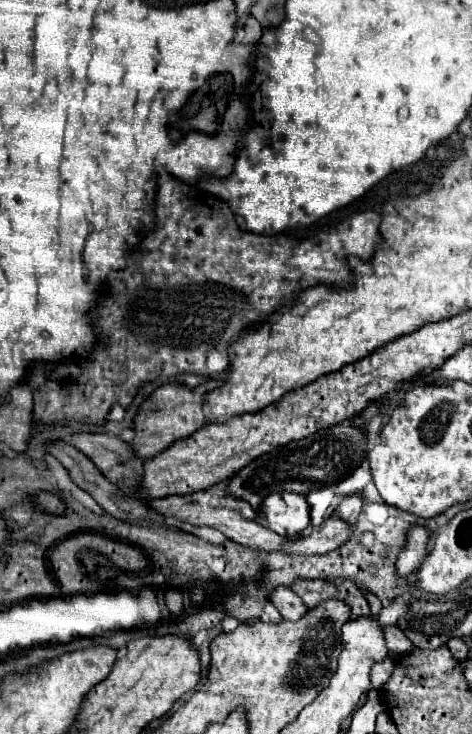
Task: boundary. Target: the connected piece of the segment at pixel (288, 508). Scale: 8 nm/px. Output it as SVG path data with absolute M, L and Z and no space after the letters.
M274 492L258 510L256 522L280 536L298 536L310 526L310 506L304 494Z

